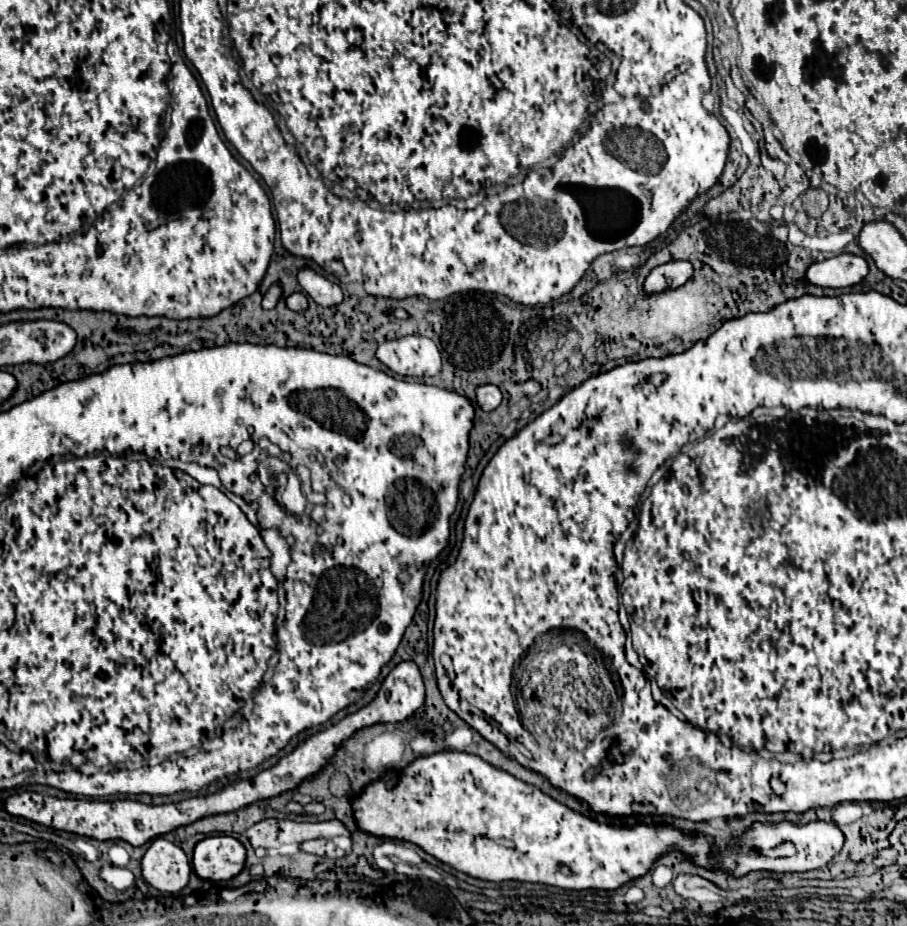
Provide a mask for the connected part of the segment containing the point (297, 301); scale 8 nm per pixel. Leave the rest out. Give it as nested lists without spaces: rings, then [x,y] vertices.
[[[294,292],[294,294],[286,296],[286,306],[288,306],[290,310],[296,310],[296,312],[300,312],[300,310],[306,310],[308,302],[306,302],[306,296],[304,296],[302,292]]]

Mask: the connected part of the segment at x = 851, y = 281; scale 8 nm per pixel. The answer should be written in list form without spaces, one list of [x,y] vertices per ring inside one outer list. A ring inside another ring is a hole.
[[[838,254],[834,258],[812,264],[806,270],[806,278],[816,286],[828,288],[848,288],[862,282],[870,268],[866,258],[856,254]]]

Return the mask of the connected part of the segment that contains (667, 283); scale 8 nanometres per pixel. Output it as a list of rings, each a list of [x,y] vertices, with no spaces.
[[[676,260],[676,262],[666,262],[662,266],[656,266],[650,276],[644,282],[644,290],[648,294],[662,292],[666,288],[678,288],[686,284],[694,274],[694,268],[686,260]]]

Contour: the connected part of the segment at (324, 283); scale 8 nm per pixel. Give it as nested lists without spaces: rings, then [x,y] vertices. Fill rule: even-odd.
[[[304,266],[304,268],[298,270],[296,278],[298,278],[298,284],[302,286],[302,290],[306,292],[306,296],[310,296],[316,304],[320,304],[320,306],[336,306],[336,304],[342,302],[340,286],[330,282],[328,278],[324,278],[316,270]]]

